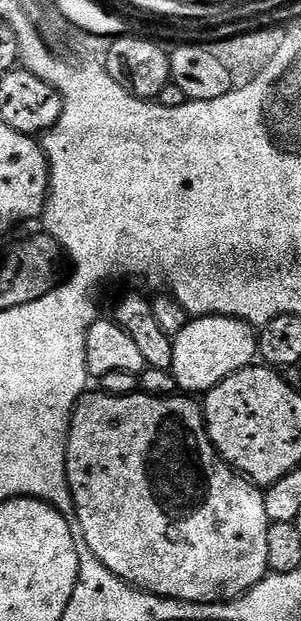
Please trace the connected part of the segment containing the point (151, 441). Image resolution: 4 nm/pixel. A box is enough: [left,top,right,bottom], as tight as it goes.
[66,393,269,603]

